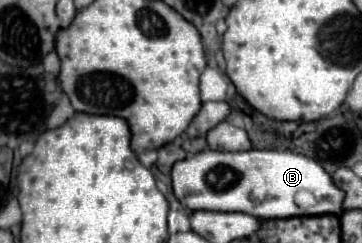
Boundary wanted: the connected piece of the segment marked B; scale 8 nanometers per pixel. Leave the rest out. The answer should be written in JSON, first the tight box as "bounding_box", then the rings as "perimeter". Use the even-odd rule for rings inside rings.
{"bounding_box":[171,148,345,220],"perimeter":[[[255,148],[249,150],[249,152],[217,152],[217,150],[203,150],[203,152],[197,152],[197,154],[185,158],[185,160],[179,160],[179,162],[173,166],[171,180],[173,180],[175,198],[177,198],[183,206],[187,206],[187,208],[191,208],[191,210],[245,212],[245,214],[251,214],[251,216],[257,216],[257,218],[263,218],[263,220],[265,220],[265,218],[273,218],[273,220],[275,220],[275,218],[293,218],[293,216],[317,216],[317,214],[337,214],[337,216],[343,214],[341,202],[343,202],[343,198],[345,198],[345,192],[333,184],[331,176],[325,172],[325,168],[323,168],[319,162],[315,162],[313,158],[309,158],[309,156],[303,156],[303,154],[297,154],[297,152],[289,152],[289,150],[285,150],[285,152],[281,152],[281,150],[255,150]]]}

